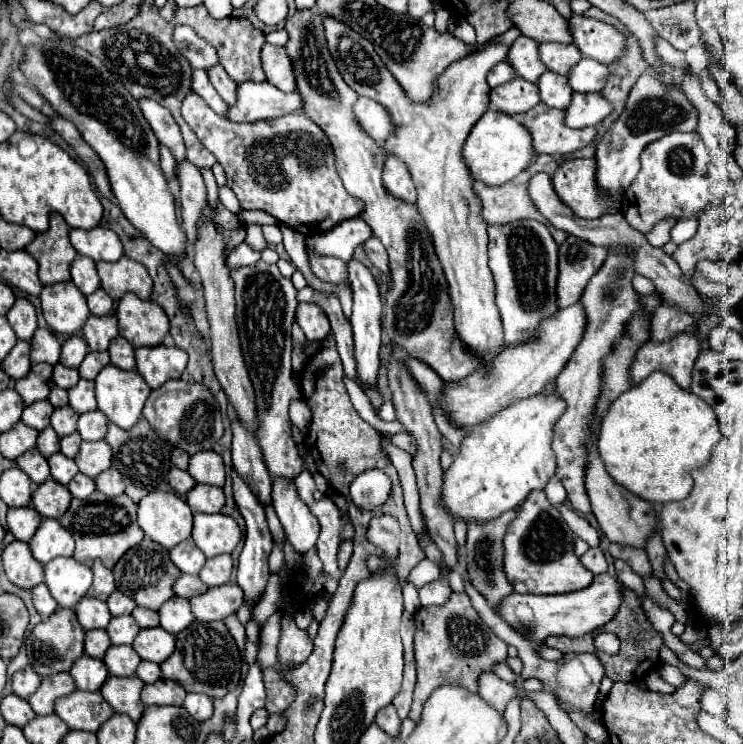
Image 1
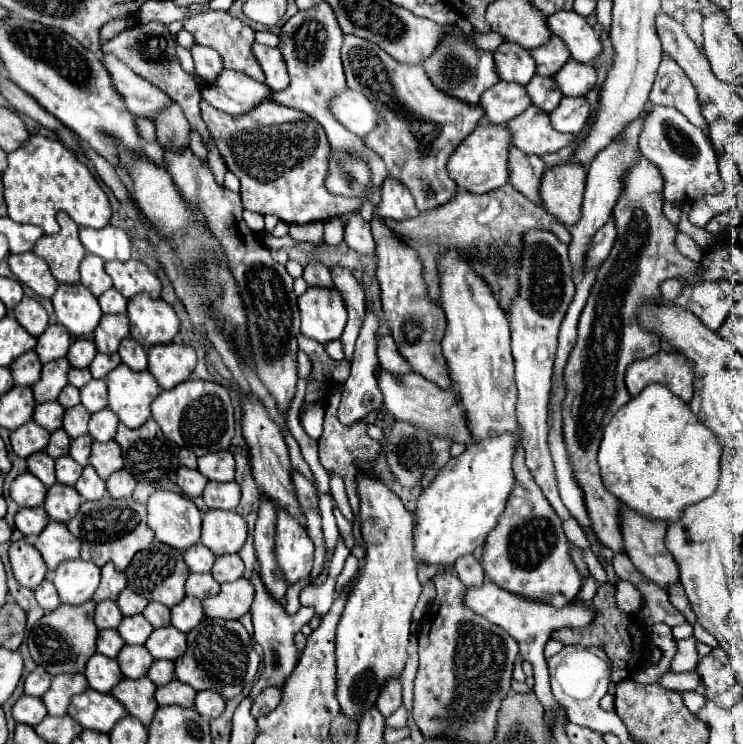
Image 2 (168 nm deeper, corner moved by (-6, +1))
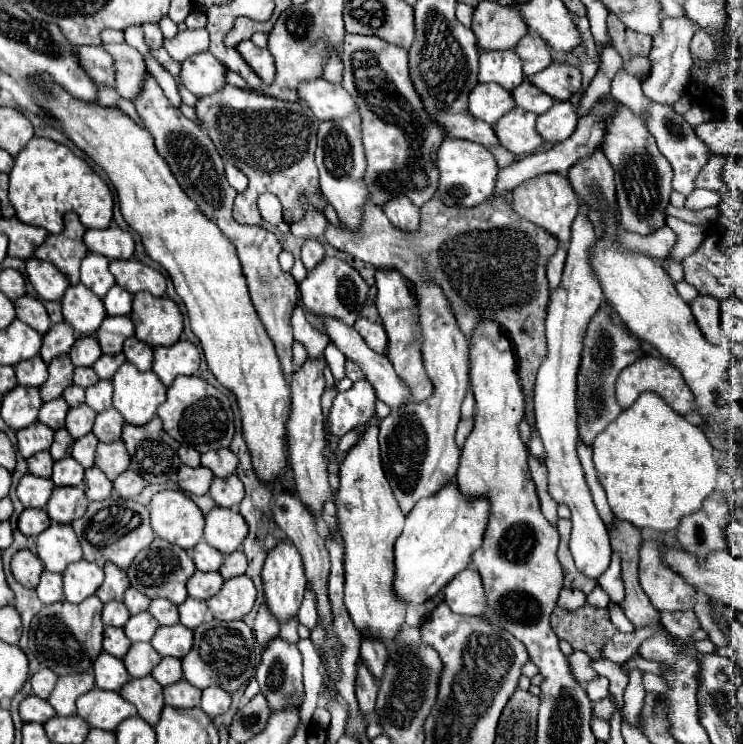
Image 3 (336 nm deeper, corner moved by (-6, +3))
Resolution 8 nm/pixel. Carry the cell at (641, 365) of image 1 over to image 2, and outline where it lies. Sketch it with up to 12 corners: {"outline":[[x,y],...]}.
{"outline":[[658,351],[626,369],[626,387],[638,395],[664,383],[692,399],[694,363],[678,351]]}

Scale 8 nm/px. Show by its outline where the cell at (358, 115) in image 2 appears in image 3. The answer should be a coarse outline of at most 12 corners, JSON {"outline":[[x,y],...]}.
{"outline":[[304,81],[298,97],[320,121],[354,113],[342,85]]}

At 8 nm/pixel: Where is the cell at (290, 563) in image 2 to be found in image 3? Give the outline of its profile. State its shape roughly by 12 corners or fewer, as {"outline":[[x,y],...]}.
{"outline":[[290,541],[262,569],[264,597],[278,623],[302,603],[306,577]]}

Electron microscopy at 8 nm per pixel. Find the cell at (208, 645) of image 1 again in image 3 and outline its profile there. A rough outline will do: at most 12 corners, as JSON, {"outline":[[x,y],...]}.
{"outline":[[206,621],[182,659],[198,689],[238,691],[256,675],[244,621]]}

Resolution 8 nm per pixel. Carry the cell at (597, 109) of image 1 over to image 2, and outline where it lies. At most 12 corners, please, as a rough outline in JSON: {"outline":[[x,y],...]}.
{"outline":[[564,97],[550,113],[560,133],[578,135],[590,119],[590,103]]}

